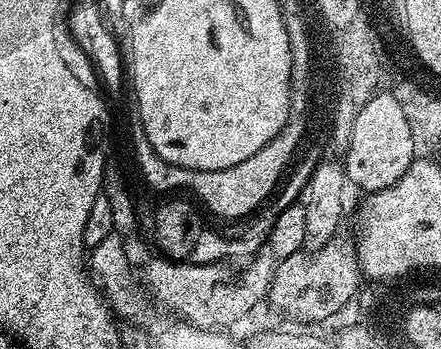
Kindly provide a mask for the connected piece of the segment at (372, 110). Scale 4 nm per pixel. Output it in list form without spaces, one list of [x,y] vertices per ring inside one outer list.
[[[377,93],[364,103],[354,123],[349,124],[350,139],[345,144],[344,166],[347,180],[362,191],[381,193],[409,169],[416,158],[416,146],[409,131],[408,120],[400,104],[391,93]]]

